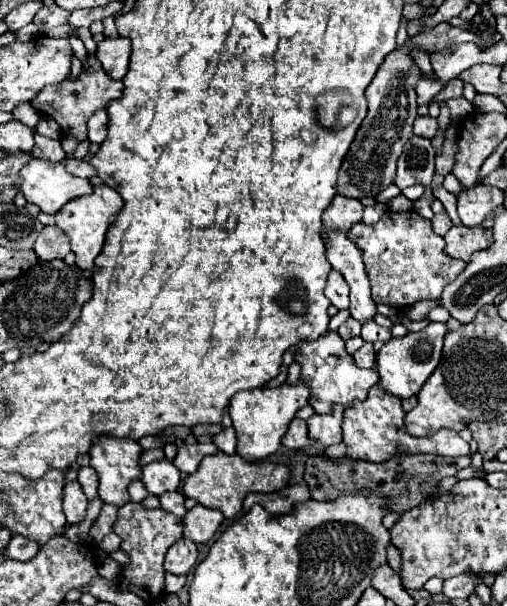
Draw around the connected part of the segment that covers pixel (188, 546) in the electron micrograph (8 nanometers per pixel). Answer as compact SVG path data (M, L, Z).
M178 540L176 544L172 544L166 552L166 560L164 560L164 568L166 572L170 574L176 574L176 576L186 576L194 564L198 560L198 550L196 550L196 544L192 540Z

